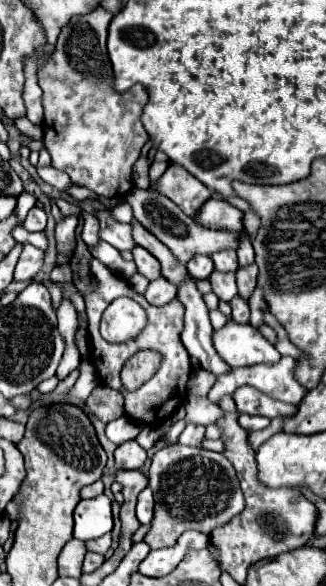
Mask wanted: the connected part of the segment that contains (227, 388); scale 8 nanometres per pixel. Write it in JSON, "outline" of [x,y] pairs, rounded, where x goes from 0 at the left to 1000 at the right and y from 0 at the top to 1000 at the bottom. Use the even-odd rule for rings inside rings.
{"outline":[[[865,609],[840,623],[785,623],[755,630],[712,630],[699,640],[669,643],[669,654],[638,671],[638,681],[666,689],[687,674],[718,674],[730,660],[773,657],[791,667],[871,684],[914,691],[933,674],[945,671],[939,660],[926,660],[902,640],[908,633],[908,613]]]}

